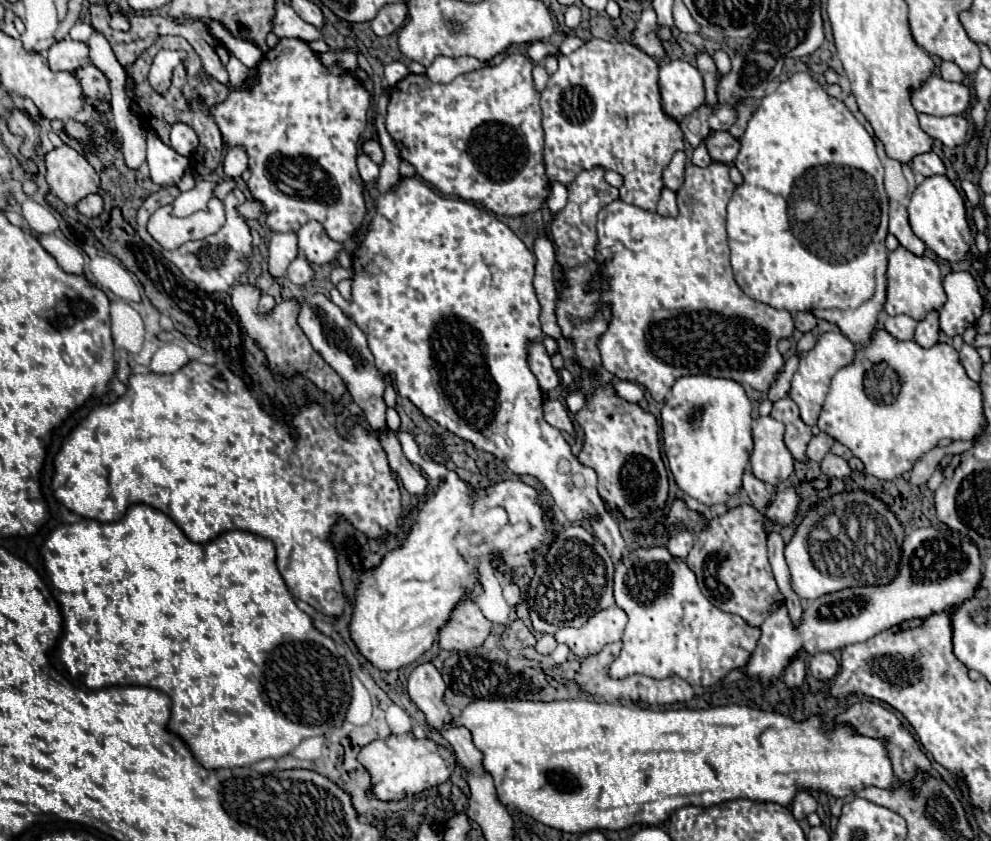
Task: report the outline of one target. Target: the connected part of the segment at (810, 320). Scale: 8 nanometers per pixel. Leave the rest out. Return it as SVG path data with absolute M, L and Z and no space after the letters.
M797 312L793 316L793 320L795 320L795 328L799 332L809 332L809 330L813 330L817 326L817 318L811 312Z

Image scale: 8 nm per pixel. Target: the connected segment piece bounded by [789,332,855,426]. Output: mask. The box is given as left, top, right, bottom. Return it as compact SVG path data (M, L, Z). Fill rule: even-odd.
M827 332L827 334L819 336L817 344L807 354L801 356L799 368L797 368L797 372L793 376L793 382L791 382L789 398L795 400L795 404L799 406L801 418L803 418L805 424L809 424L809 426L817 424L817 418L819 418L823 400L827 396L831 378L835 376L837 370L845 368L845 364L853 364L853 356L855 356L855 344L849 342L841 332Z

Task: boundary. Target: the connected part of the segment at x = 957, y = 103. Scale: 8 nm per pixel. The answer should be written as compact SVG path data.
M931 76L919 90L911 92L911 102L917 112L931 116L963 114L971 102L971 90L965 84L947 82L941 76Z

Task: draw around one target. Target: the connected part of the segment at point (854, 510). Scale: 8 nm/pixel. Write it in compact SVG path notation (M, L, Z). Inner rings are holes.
M861 490L839 494L827 502L817 504L803 518L795 536L785 546L785 560L791 572L791 588L799 598L815 600L823 594L851 586L887 584L897 574L901 542L903 528L895 514L891 514L881 500L871 498Z

